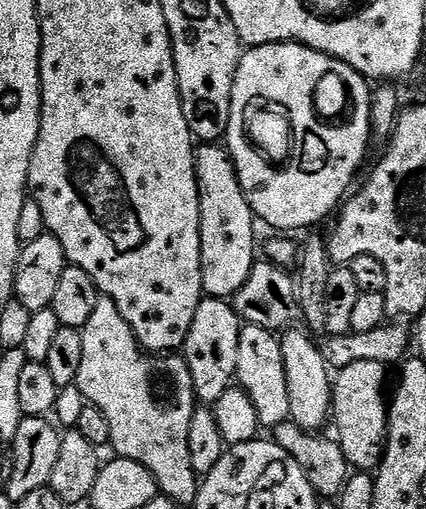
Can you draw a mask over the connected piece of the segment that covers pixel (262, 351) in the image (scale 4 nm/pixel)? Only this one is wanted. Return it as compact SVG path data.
M244 324L238 338L238 370L236 380L254 402L254 410L258 410L258 422L261 429L275 430L279 424L289 423L290 386L286 386L286 362L282 362L282 346L280 336L266 330L262 326Z

